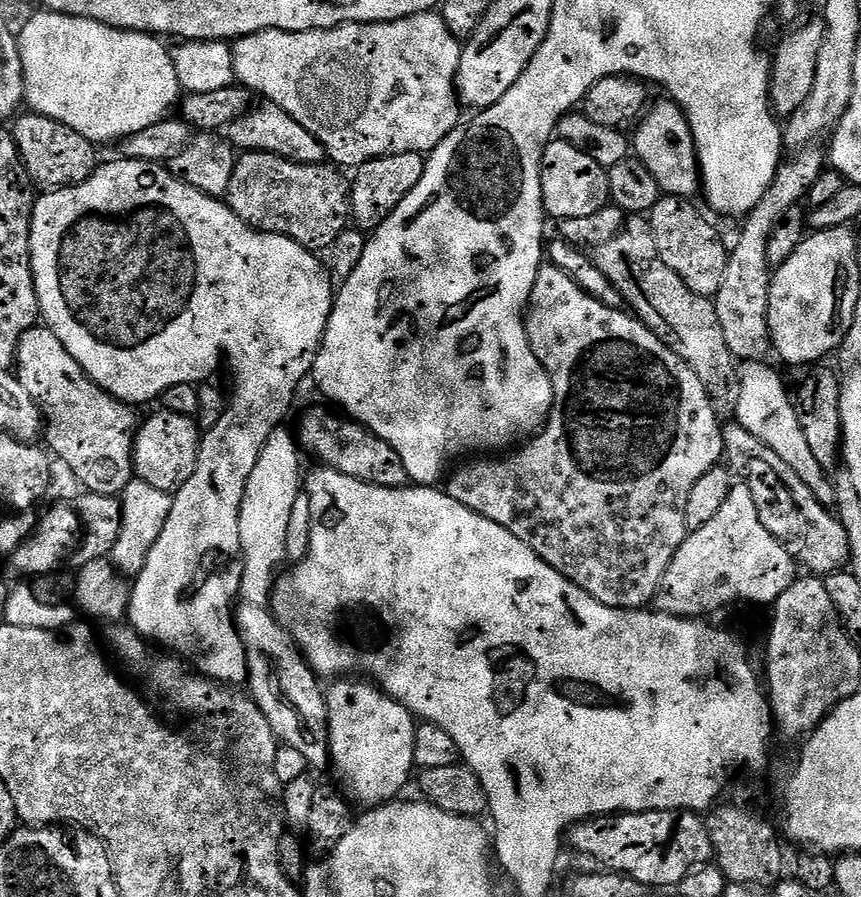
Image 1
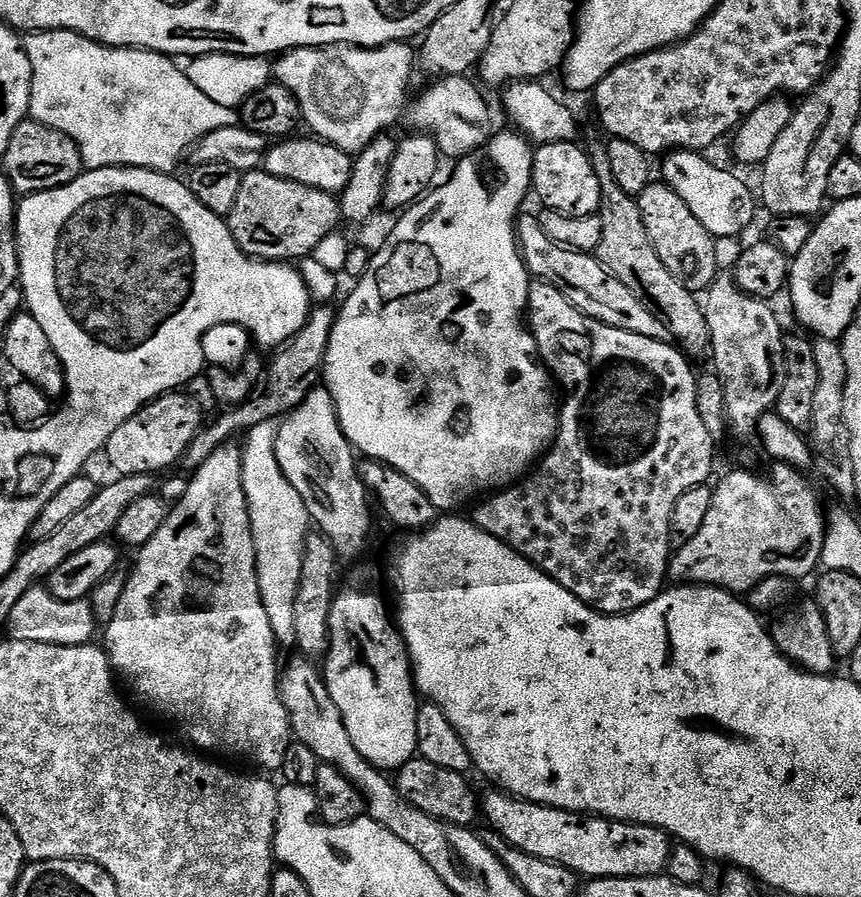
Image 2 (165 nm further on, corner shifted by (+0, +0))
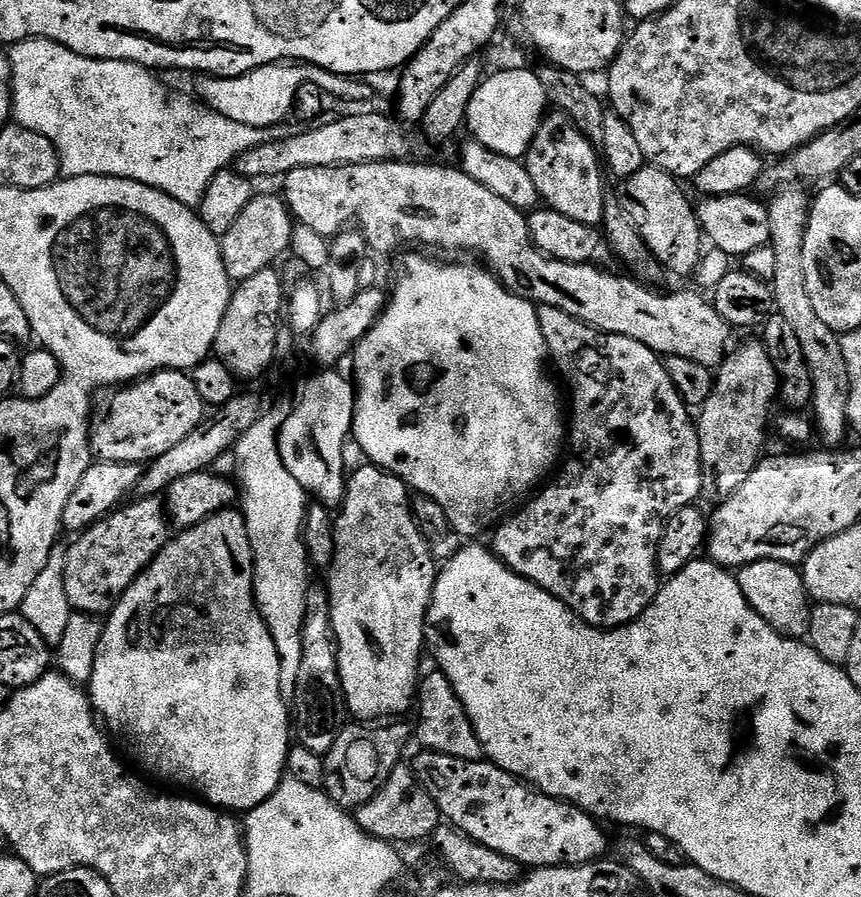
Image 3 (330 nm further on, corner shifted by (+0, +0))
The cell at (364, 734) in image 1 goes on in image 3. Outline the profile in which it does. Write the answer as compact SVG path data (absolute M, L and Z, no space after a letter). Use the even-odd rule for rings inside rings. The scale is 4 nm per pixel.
M367 466L354 471L348 478L348 491L344 494L344 502L339 509L334 520L334 531L336 533L336 553L327 573L328 581L328 605L332 611L332 632L336 635L336 657L338 658L338 670L342 678L344 687L344 697L348 703L349 713L353 717L364 722L372 722L377 718L396 718L408 707L413 707L418 696L418 681L421 679L420 672L420 651L423 653L426 648L424 639L424 619L428 616L428 607L432 605L432 593L436 590L436 578L438 575L437 561L433 560L428 542L420 532L420 527L416 524L416 515L412 512L412 500L410 499L410 489L404 481L392 475L391 472L384 471L383 468Z

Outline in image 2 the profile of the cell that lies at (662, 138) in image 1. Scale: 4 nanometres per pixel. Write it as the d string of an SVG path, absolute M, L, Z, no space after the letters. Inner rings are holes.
M672 150L663 157L664 160L664 176L663 183L674 190L674 194L678 194L678 198L682 198L682 202L686 202L686 206L690 206L690 214L694 214L694 218L698 218L698 222L702 222L702 226L706 226L706 230L714 238L720 236L736 236L739 232L744 232L752 224L752 219L756 216L756 204L758 208L758 200L752 192L735 176L732 172L727 172L724 168L719 168L716 164L711 164L708 160L703 160L701 153L696 150Z

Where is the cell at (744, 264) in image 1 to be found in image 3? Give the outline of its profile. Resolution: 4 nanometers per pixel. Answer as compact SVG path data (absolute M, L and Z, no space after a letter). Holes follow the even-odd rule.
M759 339L748 340L731 349L714 376L712 396L698 412L703 499L719 502L730 498L762 459L764 435L772 407L778 404L780 376Z

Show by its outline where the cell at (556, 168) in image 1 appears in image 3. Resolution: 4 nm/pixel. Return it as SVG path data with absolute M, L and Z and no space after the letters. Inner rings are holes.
M563 114L555 115L549 115L540 125L540 133L536 135L536 142L526 157L528 172L534 180L540 200L547 207L553 208L558 214L566 214L566 218L574 218L574 222L582 222L593 226L603 225L606 195L604 196L604 176L600 173L602 160L598 155L597 145L593 141L587 140L573 126L572 121L567 116Z

